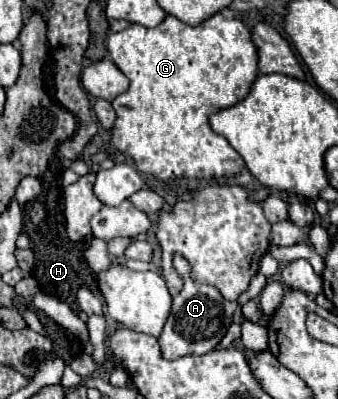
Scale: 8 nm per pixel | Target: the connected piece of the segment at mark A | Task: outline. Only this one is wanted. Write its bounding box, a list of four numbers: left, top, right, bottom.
[159,254,241,360]

